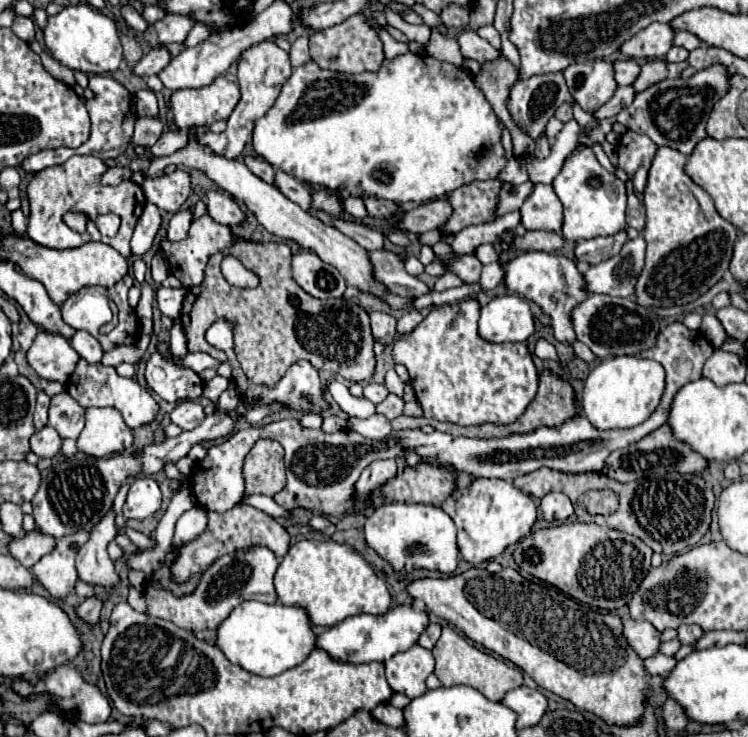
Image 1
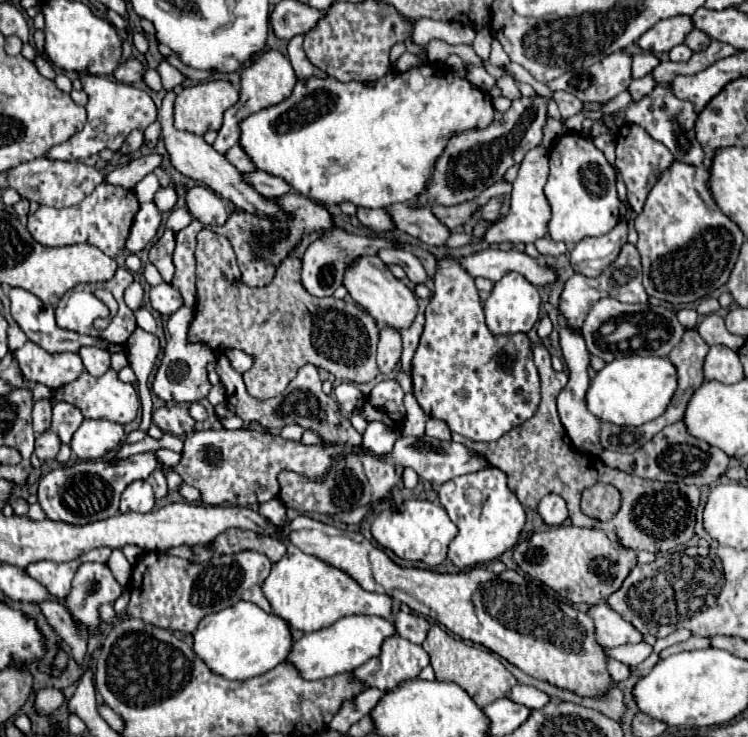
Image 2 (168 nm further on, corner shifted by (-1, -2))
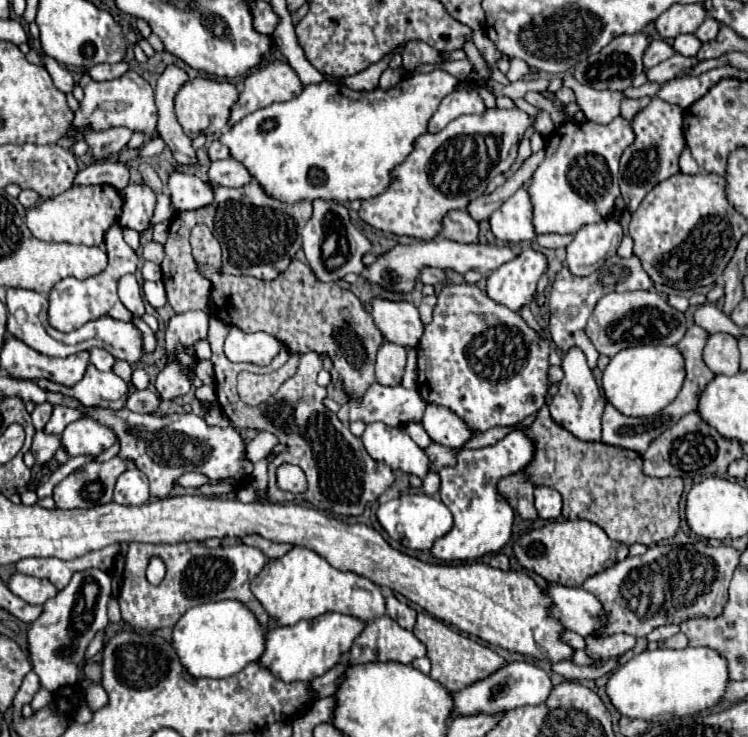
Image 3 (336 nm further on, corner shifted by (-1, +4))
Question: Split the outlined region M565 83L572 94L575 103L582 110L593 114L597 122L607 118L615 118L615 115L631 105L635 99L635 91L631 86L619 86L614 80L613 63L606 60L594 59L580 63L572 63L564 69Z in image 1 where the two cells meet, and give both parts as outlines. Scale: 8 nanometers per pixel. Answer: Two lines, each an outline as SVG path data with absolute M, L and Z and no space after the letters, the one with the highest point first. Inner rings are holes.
M606 60L572 63L564 69L564 77L575 103L591 114L607 103L619 87L614 80L613 63Z
M619 86L616 88L612 98L604 103L600 109L594 111L593 117L597 122L602 122L607 118L615 118L615 115L620 113L623 109L631 105L635 99L635 91L631 86Z

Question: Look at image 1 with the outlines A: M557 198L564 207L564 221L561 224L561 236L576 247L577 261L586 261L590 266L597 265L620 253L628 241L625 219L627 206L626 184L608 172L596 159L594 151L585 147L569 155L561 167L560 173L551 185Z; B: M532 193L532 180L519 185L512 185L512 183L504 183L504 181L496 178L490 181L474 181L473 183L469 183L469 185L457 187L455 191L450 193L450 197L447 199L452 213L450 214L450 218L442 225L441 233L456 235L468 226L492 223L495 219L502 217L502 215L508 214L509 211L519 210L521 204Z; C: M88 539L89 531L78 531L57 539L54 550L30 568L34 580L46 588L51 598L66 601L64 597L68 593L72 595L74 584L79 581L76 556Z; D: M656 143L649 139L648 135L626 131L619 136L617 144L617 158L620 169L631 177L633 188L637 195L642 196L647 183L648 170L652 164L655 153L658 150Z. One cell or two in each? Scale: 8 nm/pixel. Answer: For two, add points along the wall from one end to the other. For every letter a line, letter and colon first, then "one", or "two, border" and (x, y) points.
A: two, border (624, 230), (614, 234), (585, 238), (573, 243)
B: two, border (505, 183), (499, 192), (499, 202), (495, 208), (497, 217)
C: one
D: one

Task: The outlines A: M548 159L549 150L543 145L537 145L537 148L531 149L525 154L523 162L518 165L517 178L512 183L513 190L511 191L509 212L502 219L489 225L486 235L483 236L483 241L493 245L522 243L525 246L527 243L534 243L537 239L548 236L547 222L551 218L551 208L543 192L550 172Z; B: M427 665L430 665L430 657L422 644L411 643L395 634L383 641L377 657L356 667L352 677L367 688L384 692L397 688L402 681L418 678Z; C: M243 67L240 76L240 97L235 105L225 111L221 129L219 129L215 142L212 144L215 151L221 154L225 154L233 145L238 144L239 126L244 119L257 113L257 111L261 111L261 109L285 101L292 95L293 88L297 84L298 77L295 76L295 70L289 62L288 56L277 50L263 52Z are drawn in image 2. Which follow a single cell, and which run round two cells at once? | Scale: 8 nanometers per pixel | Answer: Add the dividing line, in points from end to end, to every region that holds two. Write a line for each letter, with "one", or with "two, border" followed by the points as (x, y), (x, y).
A: one
B: one
C: one

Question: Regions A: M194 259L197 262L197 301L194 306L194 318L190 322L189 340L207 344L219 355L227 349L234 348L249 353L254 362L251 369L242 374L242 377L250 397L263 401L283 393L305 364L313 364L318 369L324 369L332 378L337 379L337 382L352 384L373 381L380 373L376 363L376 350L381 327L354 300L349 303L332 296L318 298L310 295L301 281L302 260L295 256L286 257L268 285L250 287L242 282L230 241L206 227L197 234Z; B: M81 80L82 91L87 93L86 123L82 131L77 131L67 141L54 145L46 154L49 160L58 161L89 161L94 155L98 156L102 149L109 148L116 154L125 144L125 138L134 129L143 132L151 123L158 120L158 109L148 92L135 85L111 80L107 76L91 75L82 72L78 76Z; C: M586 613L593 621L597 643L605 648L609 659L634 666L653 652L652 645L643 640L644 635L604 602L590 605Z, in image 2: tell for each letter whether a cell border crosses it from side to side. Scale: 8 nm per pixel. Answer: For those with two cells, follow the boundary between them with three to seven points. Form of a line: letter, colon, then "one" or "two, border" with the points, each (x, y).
A: one
B: one
C: two, border (643, 641), (624, 644), (605, 648)

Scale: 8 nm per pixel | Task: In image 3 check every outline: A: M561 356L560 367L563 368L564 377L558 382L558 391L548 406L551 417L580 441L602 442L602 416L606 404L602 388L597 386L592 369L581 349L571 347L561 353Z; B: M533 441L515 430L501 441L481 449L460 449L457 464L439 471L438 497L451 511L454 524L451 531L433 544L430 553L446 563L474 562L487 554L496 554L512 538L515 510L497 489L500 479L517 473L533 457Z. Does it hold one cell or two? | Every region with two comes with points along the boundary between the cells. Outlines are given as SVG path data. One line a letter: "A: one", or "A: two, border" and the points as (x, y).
A: one
B: one

